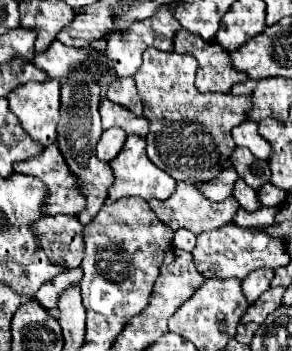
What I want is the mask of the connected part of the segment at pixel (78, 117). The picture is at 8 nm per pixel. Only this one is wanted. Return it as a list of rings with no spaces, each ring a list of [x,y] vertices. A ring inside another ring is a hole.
[[[77,67],[67,75],[67,79],[61,83],[61,119],[59,119],[59,135],[57,135],[57,147],[65,157],[65,163],[69,165],[69,171],[79,177],[79,189],[83,191],[87,205],[77,215],[81,223],[91,223],[95,213],[101,209],[101,205],[107,201],[107,189],[113,181],[111,169],[107,163],[99,161],[95,155],[95,145],[103,133],[101,117],[99,117],[99,99],[101,99],[101,85],[97,81],[99,75],[93,71],[87,71],[87,67]]]

